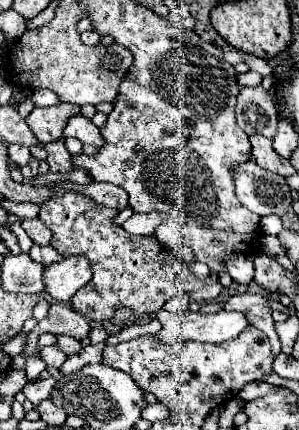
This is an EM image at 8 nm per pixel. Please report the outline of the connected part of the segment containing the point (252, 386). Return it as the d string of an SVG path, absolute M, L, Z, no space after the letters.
M250 382L248 386L244 386L244 390L238 394L238 398L248 402L248 400L254 400L258 396L264 396L272 388L276 388L276 386L270 386L270 384L264 384L264 382Z

